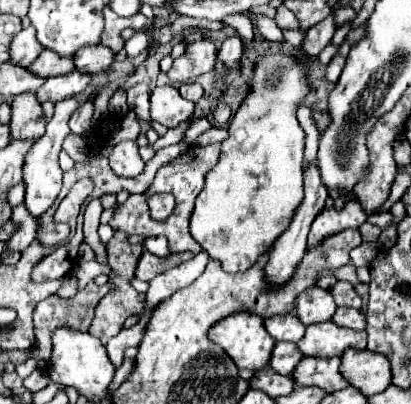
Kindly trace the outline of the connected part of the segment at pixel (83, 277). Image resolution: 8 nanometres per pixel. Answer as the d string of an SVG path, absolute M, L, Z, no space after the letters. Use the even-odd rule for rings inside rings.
M91 260L89 262L79 262L74 268L74 273L78 278L78 290L83 290L87 284L101 275L106 274L109 275L111 272L110 266L104 266L96 262L96 260Z

